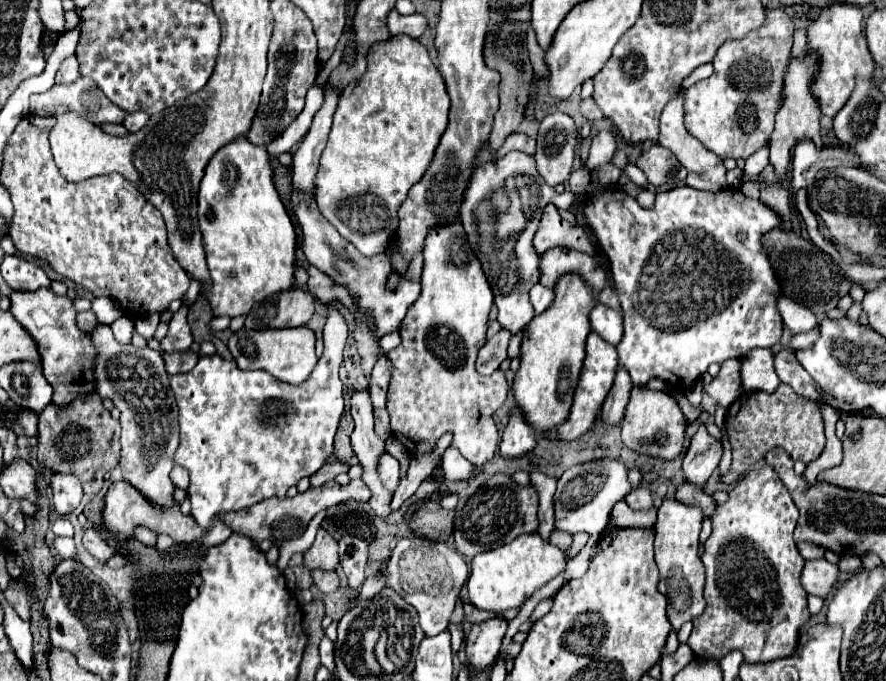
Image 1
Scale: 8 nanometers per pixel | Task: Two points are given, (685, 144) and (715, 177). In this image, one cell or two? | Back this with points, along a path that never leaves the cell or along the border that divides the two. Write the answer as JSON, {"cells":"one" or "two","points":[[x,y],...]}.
{"cells":"one","points":[[701,159]]}

